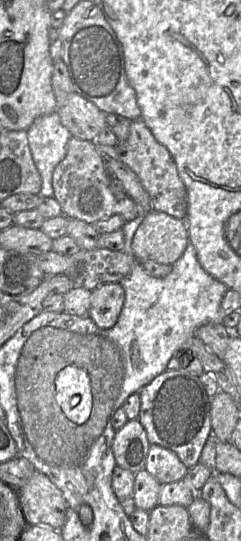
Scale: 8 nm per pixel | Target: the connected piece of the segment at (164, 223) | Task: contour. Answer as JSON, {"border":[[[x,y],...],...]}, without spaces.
{"border":[[[151,210],[145,213],[133,237],[132,251],[138,261],[173,265],[188,243],[185,220]]]}

